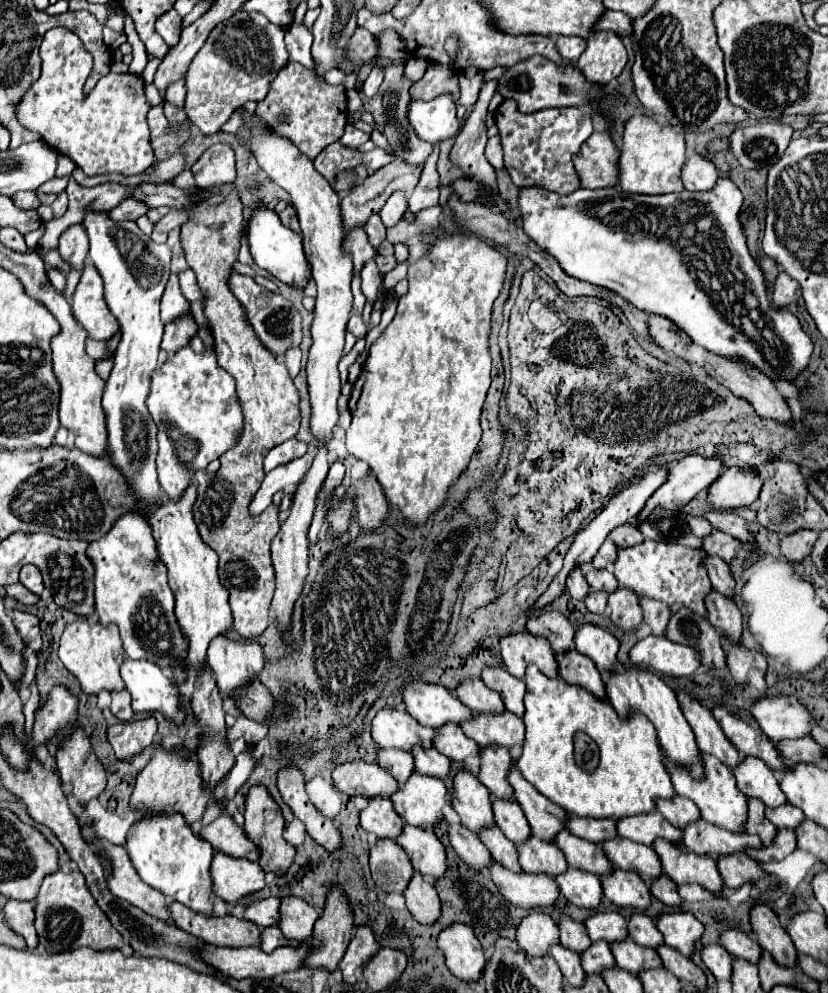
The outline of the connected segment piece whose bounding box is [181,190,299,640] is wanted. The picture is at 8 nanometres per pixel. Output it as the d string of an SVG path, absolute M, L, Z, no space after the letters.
M231 190L225 196L225 200L219 204L211 204L209 200L191 204L185 208L185 214L189 214L189 220L181 226L181 246L189 268L195 272L197 284L205 294L203 312L215 340L217 362L235 378L239 404L243 410L243 430L237 434L235 446L221 454L219 458L221 468L215 474L207 474L207 472L195 474L199 488L197 488L197 502L193 506L193 514L199 528L199 536L219 556L219 582L229 592L229 604L233 610L233 628L237 630L239 636L253 640L269 626L269 604L273 596L273 566L269 556L269 544L279 530L279 522L277 522L277 506L269 506L269 510L265 510L265 514L259 514L257 518L247 516L247 506L249 506L249 498L253 498L255 490L263 482L265 454L277 444L293 438L299 430L299 396L285 366L277 362L277 358L261 344L261 340L257 340L257 334L249 324L243 306L239 304L239 300L233 296L229 288L229 276L233 272L233 264L239 254L239 236L241 236L241 222L243 222L243 204L239 200L239 192Z

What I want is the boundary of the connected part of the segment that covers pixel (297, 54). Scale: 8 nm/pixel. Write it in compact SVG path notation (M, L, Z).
M291 24L285 28L285 44L289 52L289 62L299 62L305 68L313 68L311 60L311 32L301 24Z

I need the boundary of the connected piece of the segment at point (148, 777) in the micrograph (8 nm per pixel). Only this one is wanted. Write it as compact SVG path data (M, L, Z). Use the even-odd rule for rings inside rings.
M183 744L171 746L171 748L157 746L153 750L149 764L137 774L137 784L131 794L129 804L133 808L167 812L167 814L179 812L185 816L185 820L189 824L193 824L195 820L199 820L203 816L203 810L211 800L211 794L209 794L209 790L205 790L205 782L199 774L199 768L201 768L199 762L195 760L195 756L189 754L189 750L185 750Z

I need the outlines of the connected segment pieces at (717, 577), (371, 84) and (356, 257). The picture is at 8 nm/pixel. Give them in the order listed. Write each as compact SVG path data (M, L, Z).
M709 556L709 578L715 592L731 600L735 598L735 578L727 562L723 562L717 556Z
M373 68L371 74L367 76L365 84L363 84L363 92L365 92L365 96L371 98L373 94L377 94L381 82L383 82L383 70L381 70L381 68Z
M363 226L353 230L353 234L349 234L343 240L343 252L353 258L353 274L361 274L361 268L365 266L365 262L369 262L377 256L375 248L367 240L367 234L365 234Z

